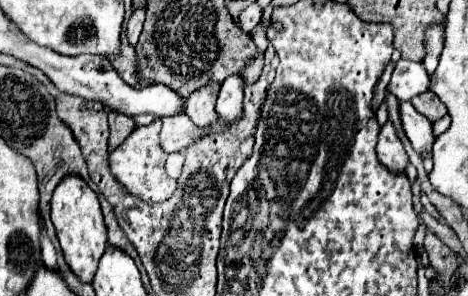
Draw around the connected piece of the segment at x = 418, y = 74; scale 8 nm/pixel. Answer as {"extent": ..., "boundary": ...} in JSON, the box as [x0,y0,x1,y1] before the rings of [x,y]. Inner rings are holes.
{"extent":[388,59,430,101],"boundary":[[[400,59],[388,83],[388,93],[396,95],[400,101],[410,101],[414,95],[428,91],[428,85],[430,77],[422,63]]]}

